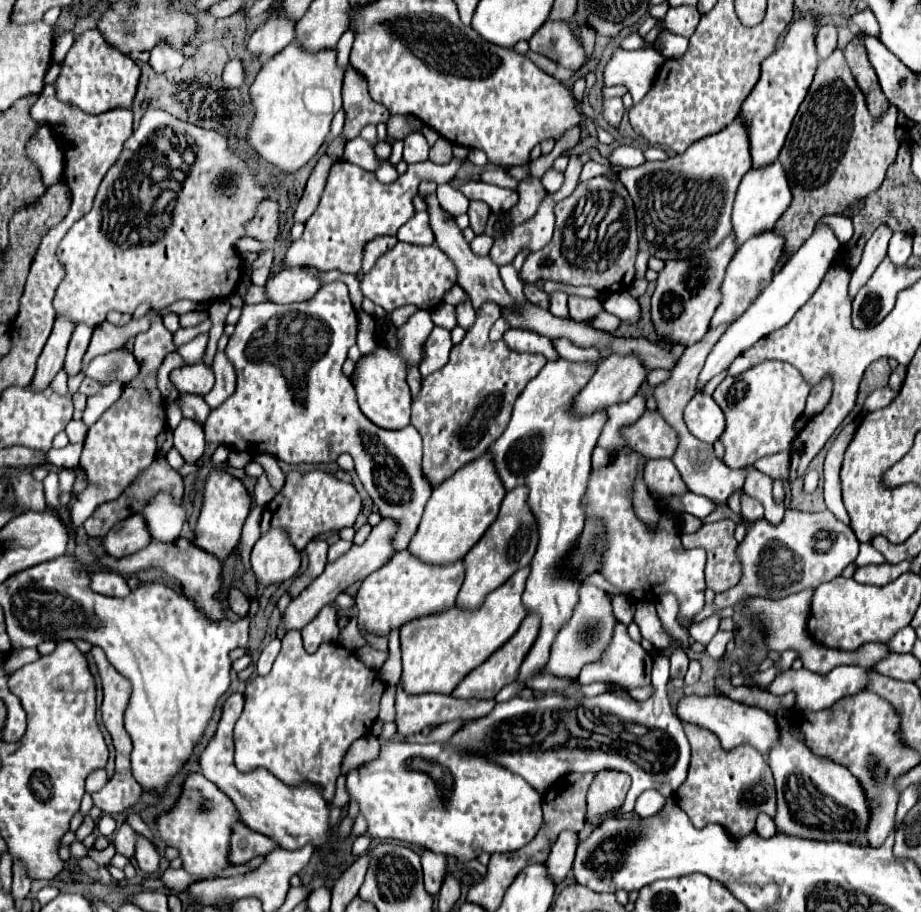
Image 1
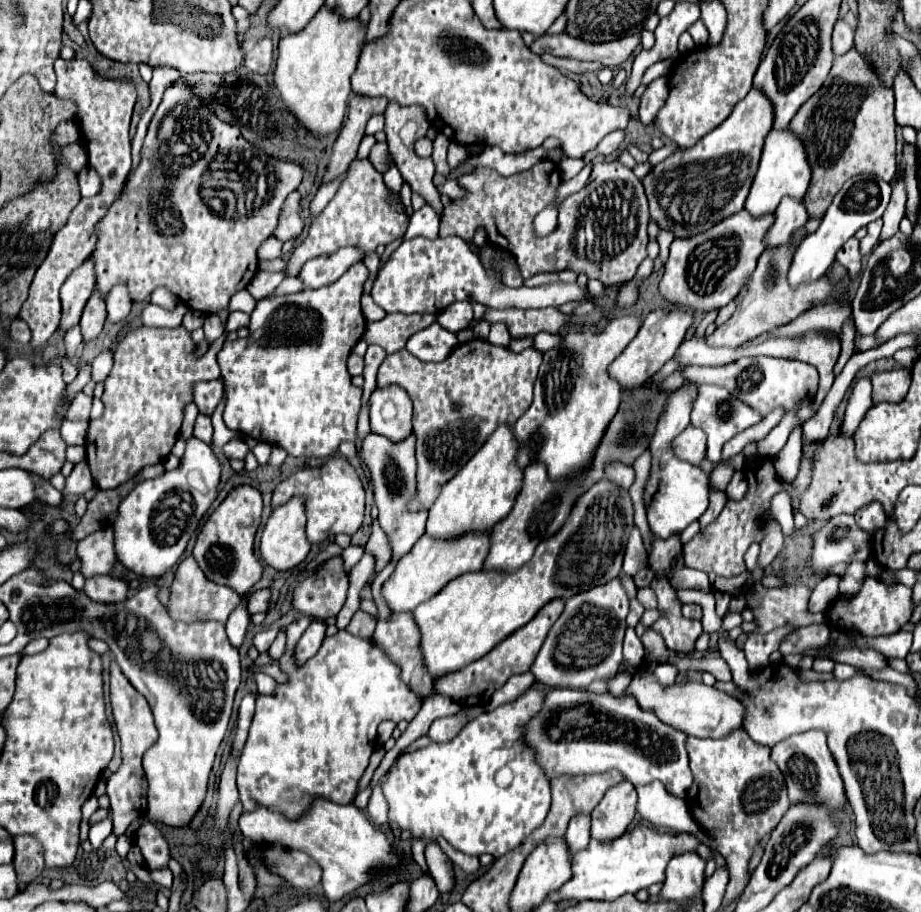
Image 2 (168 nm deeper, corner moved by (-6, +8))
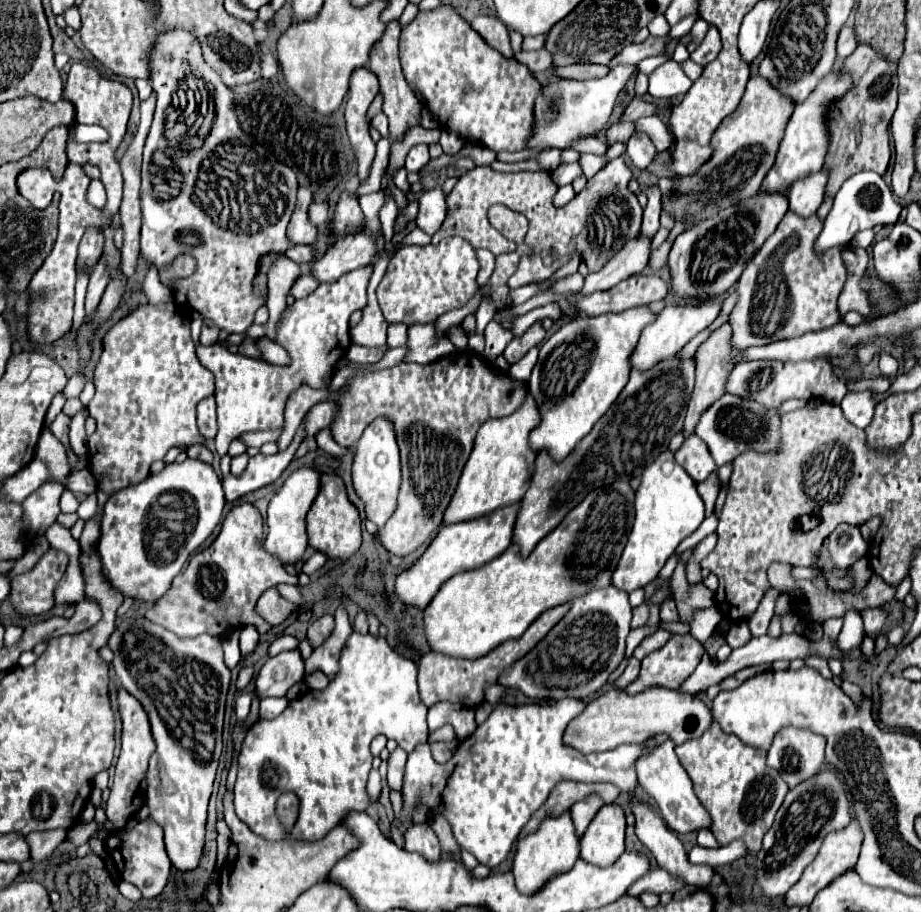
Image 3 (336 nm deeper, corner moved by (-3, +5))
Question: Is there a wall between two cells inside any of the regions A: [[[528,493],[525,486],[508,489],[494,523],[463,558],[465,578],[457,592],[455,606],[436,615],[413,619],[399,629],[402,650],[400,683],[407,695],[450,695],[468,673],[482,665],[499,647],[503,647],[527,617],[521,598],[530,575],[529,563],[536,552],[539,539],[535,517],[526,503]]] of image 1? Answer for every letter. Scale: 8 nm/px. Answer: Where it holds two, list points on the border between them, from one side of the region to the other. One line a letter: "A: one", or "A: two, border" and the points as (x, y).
A: two, border (528, 566), (519, 569), (494, 589), (477, 609), (461, 609), (455, 605)

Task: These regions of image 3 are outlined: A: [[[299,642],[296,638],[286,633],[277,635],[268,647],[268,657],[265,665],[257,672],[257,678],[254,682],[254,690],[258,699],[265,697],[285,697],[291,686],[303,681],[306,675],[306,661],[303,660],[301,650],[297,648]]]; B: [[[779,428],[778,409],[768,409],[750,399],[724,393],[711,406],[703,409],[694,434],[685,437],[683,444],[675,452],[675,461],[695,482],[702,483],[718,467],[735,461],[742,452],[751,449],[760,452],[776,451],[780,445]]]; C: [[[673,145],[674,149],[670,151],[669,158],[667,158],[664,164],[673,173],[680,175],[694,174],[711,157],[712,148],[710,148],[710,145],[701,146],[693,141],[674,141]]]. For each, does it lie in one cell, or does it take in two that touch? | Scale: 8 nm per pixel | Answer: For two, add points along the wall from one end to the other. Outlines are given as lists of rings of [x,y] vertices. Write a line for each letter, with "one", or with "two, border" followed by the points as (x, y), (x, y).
A: two, border (296, 648), (284, 650), (268, 657)
B: two, border (694, 434), (706, 445), (717, 467)
C: one

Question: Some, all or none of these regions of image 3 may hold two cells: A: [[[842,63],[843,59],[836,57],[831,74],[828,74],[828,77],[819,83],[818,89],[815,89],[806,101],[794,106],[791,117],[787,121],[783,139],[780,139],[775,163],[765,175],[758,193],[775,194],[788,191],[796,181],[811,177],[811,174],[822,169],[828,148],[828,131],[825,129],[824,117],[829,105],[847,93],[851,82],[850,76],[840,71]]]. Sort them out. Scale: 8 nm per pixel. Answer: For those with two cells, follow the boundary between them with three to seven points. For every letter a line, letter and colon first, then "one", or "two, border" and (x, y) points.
A: one

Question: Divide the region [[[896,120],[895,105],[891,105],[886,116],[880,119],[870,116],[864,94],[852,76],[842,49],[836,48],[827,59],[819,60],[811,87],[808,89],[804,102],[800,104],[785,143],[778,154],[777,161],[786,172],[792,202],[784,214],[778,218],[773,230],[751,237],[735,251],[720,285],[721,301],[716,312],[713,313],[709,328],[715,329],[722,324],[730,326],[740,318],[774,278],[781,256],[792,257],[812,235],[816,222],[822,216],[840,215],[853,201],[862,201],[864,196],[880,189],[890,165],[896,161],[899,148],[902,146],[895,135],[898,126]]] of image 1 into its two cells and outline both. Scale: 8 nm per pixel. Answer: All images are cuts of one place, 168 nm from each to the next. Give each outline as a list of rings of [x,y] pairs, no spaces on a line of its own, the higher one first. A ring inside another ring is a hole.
[[[836,48],[831,55],[827,57],[827,59],[819,60],[818,66],[816,68],[816,74],[814,74],[811,87],[809,87],[806,98],[804,102],[800,104],[800,108],[798,109],[795,118],[792,122],[792,126],[788,135],[785,139],[785,143],[778,154],[778,162],[784,168],[786,172],[786,178],[788,179],[788,183],[791,189],[792,194],[792,202],[790,206],[787,207],[787,210],[784,211],[784,214],[778,218],[776,224],[774,225],[773,230],[775,233],[779,234],[784,238],[784,247],[783,247],[783,256],[786,258],[792,257],[795,251],[800,249],[801,245],[803,245],[806,240],[812,235],[816,228],[816,222],[822,218],[822,216],[833,215],[833,214],[841,214],[846,208],[847,205],[853,203],[855,200],[863,200],[864,196],[871,194],[873,191],[880,189],[882,183],[884,182],[885,175],[890,168],[890,165],[896,161],[899,155],[899,148],[901,148],[902,144],[898,141],[895,132],[897,131],[897,108],[895,105],[891,105],[889,107],[889,111],[886,116],[880,119],[874,119],[874,117],[870,116],[870,113],[866,106],[866,101],[864,94],[860,87],[856,84],[856,80],[852,76],[850,68],[847,65],[847,61],[844,56],[844,52],[842,49]]]
[[[769,230],[756,237],[751,237],[740,248],[737,248],[720,285],[721,301],[716,312],[713,313],[709,328],[715,329],[722,324],[730,326],[748,310],[748,307],[758,299],[760,292],[774,278],[776,267],[783,256],[783,247],[784,238],[774,230]]]

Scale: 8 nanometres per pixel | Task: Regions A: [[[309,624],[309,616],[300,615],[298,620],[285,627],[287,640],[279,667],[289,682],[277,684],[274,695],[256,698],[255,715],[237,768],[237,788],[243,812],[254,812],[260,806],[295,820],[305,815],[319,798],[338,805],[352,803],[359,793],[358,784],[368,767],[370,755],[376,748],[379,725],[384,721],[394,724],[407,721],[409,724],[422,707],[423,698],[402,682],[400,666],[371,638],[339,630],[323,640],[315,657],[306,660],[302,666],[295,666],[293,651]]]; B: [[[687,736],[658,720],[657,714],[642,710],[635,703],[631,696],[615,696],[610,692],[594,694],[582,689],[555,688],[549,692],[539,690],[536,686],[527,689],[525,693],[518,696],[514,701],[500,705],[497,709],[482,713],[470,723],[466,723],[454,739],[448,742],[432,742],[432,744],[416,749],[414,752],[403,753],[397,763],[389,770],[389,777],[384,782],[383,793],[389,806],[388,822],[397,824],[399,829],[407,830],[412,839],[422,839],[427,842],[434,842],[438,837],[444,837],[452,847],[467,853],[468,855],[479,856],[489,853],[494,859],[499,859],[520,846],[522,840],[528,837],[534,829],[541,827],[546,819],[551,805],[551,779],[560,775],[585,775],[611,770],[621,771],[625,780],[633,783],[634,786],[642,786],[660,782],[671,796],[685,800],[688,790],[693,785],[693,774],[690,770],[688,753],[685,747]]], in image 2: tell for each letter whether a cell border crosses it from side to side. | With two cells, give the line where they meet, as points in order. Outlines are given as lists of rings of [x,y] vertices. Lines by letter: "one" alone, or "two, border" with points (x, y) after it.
A: one
B: two, border (547, 692), (542, 707), (529, 720), (524, 737), (532, 748), (536, 760), (550, 779)

